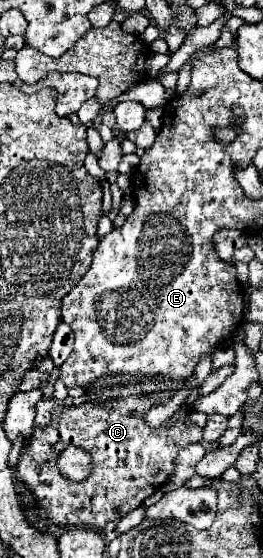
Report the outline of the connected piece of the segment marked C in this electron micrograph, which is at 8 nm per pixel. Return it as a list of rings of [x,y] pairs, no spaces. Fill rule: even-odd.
[[[140,380],[138,384],[128,386],[106,388],[104,392],[114,394],[112,412],[90,402],[70,408],[56,404],[56,400],[52,398],[42,398],[38,402],[34,434],[30,438],[28,452],[20,456],[16,480],[34,494],[36,510],[42,520],[48,520],[50,524],[62,528],[80,526],[102,530],[106,522],[118,522],[122,516],[132,512],[144,498],[148,498],[148,494],[154,494],[172,476],[178,452],[184,446],[202,440],[202,428],[184,424],[186,414],[172,428],[146,426],[144,414],[154,404],[154,398],[162,396],[162,392],[156,390],[152,394],[138,394],[138,390],[142,390],[142,384],[148,384],[148,380]],[[68,444],[80,446],[92,456],[94,470],[84,482],[70,482],[60,476],[56,468],[58,454]]]

